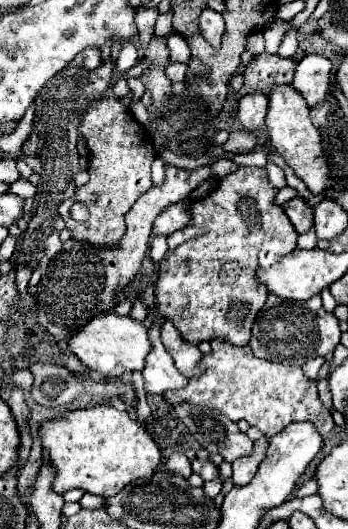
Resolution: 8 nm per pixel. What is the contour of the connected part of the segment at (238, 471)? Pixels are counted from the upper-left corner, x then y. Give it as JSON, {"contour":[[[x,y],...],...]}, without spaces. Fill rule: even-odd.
{"contour":[[[262,438],[254,444],[256,444],[256,454],[252,454],[248,458],[238,458],[236,462],[232,462],[232,482],[234,482],[234,486],[246,486],[254,478],[260,462],[264,460],[268,440]]]}

